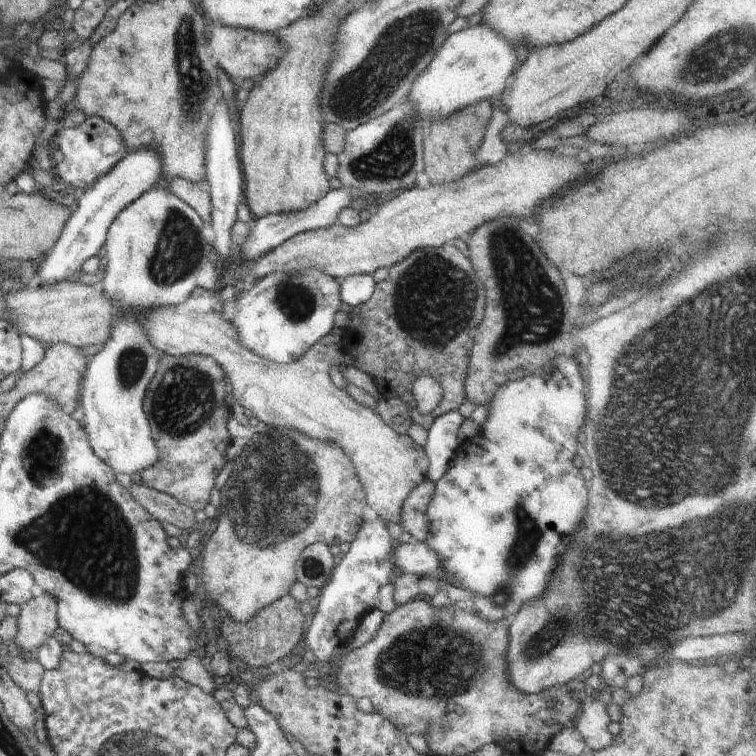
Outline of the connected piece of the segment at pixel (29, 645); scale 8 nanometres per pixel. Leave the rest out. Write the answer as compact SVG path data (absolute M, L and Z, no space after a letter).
M38 590L30 602L21 606L15 639L21 651L36 656L36 650L54 636L58 628L57 605L54 596Z

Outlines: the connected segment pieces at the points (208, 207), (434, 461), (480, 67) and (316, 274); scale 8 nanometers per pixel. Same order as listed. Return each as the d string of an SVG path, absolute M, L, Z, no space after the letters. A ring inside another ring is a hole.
M177 178L169 181L170 194L178 196L191 206L207 223L210 222L210 214L212 214L212 204L210 202L210 194L207 183L190 182L186 178Z
M452 410L438 416L427 430L424 446L429 462L427 478L433 483L444 476L446 469L450 468L455 452L461 447L456 434L462 422L460 411Z
M476 22L454 34L447 35L436 56L424 72L414 80L412 86L412 106L416 116L428 122L430 118L446 118L452 112L474 106L480 100L491 100L493 95L501 95L506 86L506 78L516 66L516 52L500 32L488 24Z
M317 268L290 274L270 272L268 276L256 280L248 290L236 296L236 314L232 318L232 326L238 334L238 342L246 350L276 364L285 365L302 358L308 348L316 344L320 338L324 338L334 327L334 318L341 305L339 283L339 280Z

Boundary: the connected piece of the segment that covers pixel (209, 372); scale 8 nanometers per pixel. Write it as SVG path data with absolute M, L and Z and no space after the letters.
M202 354L170 355L160 357L154 378L146 389L143 409L152 431L152 440L158 448L158 460L148 468L138 472L144 486L162 491L190 506L192 510L202 510L209 503L210 492L215 488L217 476L226 462L226 448L231 444L226 424L231 418L231 407L226 402L229 384L224 384L224 372L211 356Z

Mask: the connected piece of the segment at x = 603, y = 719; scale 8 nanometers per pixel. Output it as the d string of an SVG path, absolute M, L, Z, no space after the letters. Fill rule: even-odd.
M599 699L585 700L574 726L585 741L588 751L602 751L610 746L613 740L608 730L610 722L607 708Z

